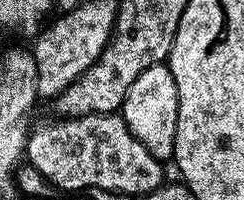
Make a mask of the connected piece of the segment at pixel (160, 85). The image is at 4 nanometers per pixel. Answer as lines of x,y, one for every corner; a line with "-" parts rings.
159,64
152,68
144,68
136,80
132,80
132,88
128,88
128,96
124,96
121,111
126,127
156,156
158,161
166,164
174,157
176,148
176,124
178,123
178,89
169,65

